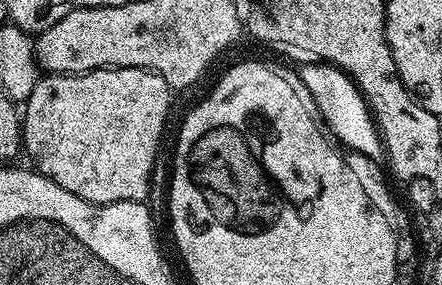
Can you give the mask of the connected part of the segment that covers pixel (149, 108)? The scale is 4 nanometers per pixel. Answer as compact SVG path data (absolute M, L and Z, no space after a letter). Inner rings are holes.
M94 68L92 72L80 72L78 74L47 74L33 86L33 94L25 101L25 107L21 112L21 127L23 130L24 153L31 155L30 163L34 171L39 172L45 178L57 182L61 190L69 190L69 194L77 194L90 204L112 204L113 202L129 202L130 200L146 201L147 191L151 188L151 171L155 168L155 155L159 152L159 139L163 136L163 127L167 124L167 115L171 112L171 96L173 89L155 72L146 72L143 68Z

